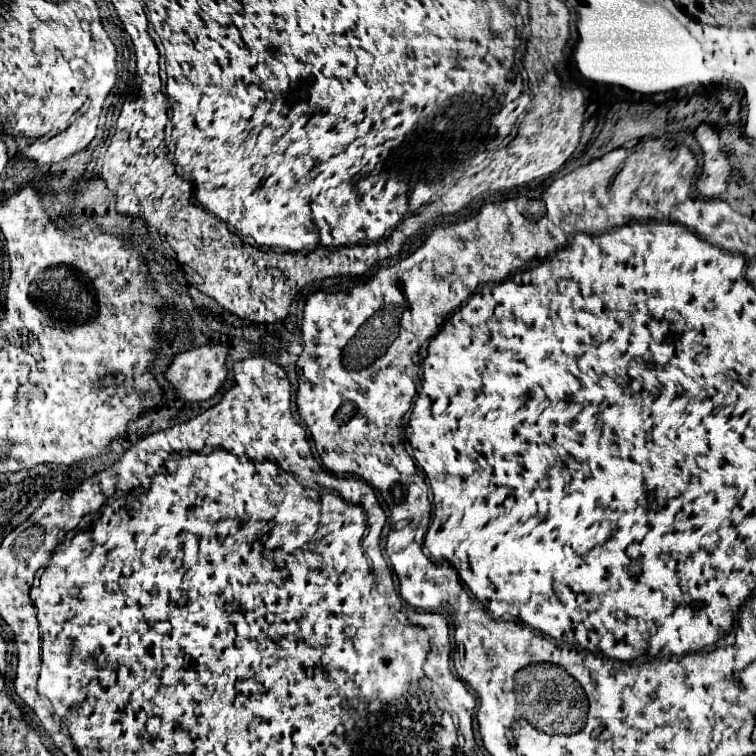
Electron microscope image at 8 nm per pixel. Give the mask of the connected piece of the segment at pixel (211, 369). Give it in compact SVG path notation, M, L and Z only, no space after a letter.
M217 344L211 346L203 346L203 348L191 348L187 352L181 352L175 356L173 364L167 370L167 380L169 384L181 394L183 400L187 402L203 402L207 398L211 398L213 394L219 392L219 388L227 382L227 356L229 350Z

